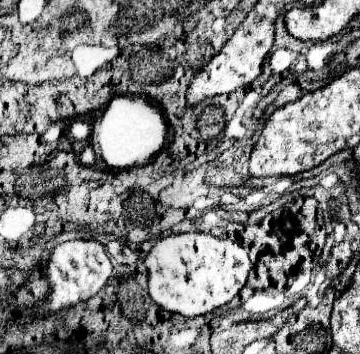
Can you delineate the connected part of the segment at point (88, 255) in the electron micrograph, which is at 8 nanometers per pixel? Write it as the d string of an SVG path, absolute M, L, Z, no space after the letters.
M82 239L82 241L66 241L56 245L50 251L50 259L44 271L44 277L48 281L48 293L42 301L36 301L32 305L32 319L46 319L50 315L56 315L68 307L74 307L80 301L86 301L94 297L112 275L112 265L106 255L106 247L96 239Z

